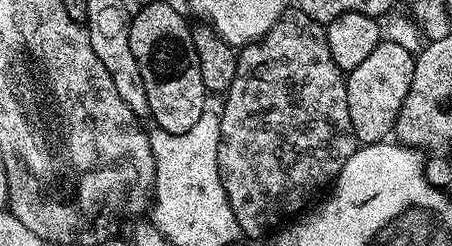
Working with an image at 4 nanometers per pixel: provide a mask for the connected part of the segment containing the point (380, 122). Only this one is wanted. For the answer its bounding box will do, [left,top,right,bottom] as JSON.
[346,38,415,144]

